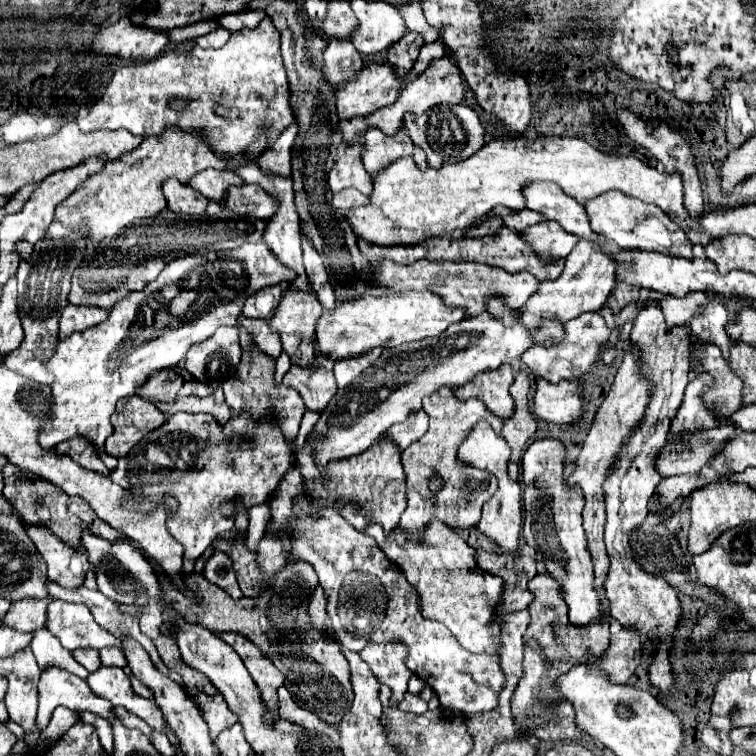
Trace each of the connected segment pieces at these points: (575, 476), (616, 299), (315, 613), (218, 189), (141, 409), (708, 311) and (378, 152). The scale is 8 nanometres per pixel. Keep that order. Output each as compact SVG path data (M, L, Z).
M627 350L625 360L617 370L611 392L605 396L601 408L595 414L593 428L581 448L581 454L579 454L575 468L573 468L573 474L567 478L569 486L579 484L585 494L585 508L583 508L581 516L583 516L583 528L585 528L585 536L587 536L587 550L591 552L593 566L595 566L595 590L599 592L601 604L605 602L603 582L605 582L605 576L609 570L609 556L607 556L607 550L603 544L605 502L603 502L601 484L605 482L605 472L609 470L609 464L613 464L613 456L617 456L617 448L621 448L621 440L625 440L625 436L629 436L629 428L633 428L633 424L637 424L637 420L641 420L641 412L645 412L645 384L641 384L641 380L637 380L637 376L641 376L641 372L637 372L637 364L633 364L633 360L637 360L637 356L633 356L633 350Z
M619 284L617 290L613 292L613 296L609 296L607 306L601 310L601 314L609 316L607 324L609 324L611 330L615 328L615 316L611 312L617 310L617 308L621 308L621 304L631 304L631 300L639 300L639 290L637 288L629 288L627 284Z
M317 586L317 590L311 596L309 616L311 616L311 624L315 628L325 628L325 632L329 632L329 636L333 636L333 630L329 628L329 620L327 620L327 612L325 612L325 592L321 592L321 586Z
M207 168L205 172L199 172L193 176L189 186L203 194L205 198L213 202L221 202L227 196L227 190L231 186L241 186L243 180L235 172L217 172L213 168Z
M129 396L125 402L129 406L115 412L113 434L103 446L105 452L115 458L127 456L135 444L139 444L149 432L161 428L165 422L163 412L159 412L153 402L139 396Z
M709 304L709 308L705 308L705 312L697 316L697 320L689 322L691 338L701 342L713 342L715 346L719 346L721 354L725 356L725 362L729 362L729 348L733 346L731 336L725 332L729 320L727 314L729 312L723 304Z
M369 128L369 132L365 132L363 140L365 140L363 164L365 164L365 170L369 172L369 176L375 176L377 172L385 170L385 166L389 166L391 162L395 162L397 158L403 158L403 156L413 156L417 168L421 168L421 170L427 168L425 152L421 152L409 140L407 132L399 132L397 136L391 138L391 136L385 136L377 128Z

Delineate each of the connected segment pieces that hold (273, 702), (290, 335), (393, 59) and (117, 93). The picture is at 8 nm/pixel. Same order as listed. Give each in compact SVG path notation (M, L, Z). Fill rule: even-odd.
M233 632L221 634L219 638L225 644L229 644L245 662L253 682L259 688L261 702L265 706L265 724L273 726L275 720L279 718L279 714L277 714L277 688L285 684L283 674L275 668L275 664L269 660L269 656L263 654L257 646L253 646L247 638L233 636Z
M285 290L279 308L275 310L275 316L269 320L269 326L273 332L279 334L281 344L283 344L283 352L291 358L291 364L297 366L309 366L313 360L313 344L311 344L311 336L315 334L315 326L317 320L321 316L321 304L317 300L317 296L313 296L311 292L295 292L295 290Z
M407 32L401 40L397 40L395 44L389 46L387 64L393 66L393 74L397 80L403 80L411 72L421 46L423 46L423 38L419 34L411 34L411 32Z
M265 16L257 28L237 30L231 40L219 50L201 48L197 44L179 44L163 50L149 62L137 62L119 68L113 74L113 80L107 86L105 94L87 108L87 114L77 116L77 124L85 132L97 128L125 128L139 136L159 136L167 124L181 124L181 128L197 128L197 132L217 132L213 148L217 148L219 152L243 152L257 138L257 132L261 132L261 128L265 128L269 144L273 144L277 136L293 122L289 98L291 90L281 58L281 34L273 26L271 18ZM169 98L187 98L189 104L181 110L175 110L169 106Z

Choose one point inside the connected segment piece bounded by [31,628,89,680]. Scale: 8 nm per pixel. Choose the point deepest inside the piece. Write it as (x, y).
(50, 654)

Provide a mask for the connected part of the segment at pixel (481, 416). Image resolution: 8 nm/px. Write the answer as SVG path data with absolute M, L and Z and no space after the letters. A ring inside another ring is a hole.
M442 387L430 396L422 400L423 410L429 416L429 432L425 438L413 442L403 450L401 462L407 476L407 510L401 516L401 528L407 530L407 534L413 540L421 540L425 526L429 520L441 520L449 528L471 528L477 526L481 518L481 506L483 498L473 498L473 490L467 488L467 466L457 458L459 444L469 434L471 428L475 428L477 422L485 420L497 434L503 432L503 420L497 418L487 410L487 406L475 398L471 400L457 400L453 389ZM429 450L435 452L435 458L429 458ZM433 472L443 480L443 488L439 492L431 492L427 488L429 480L433 478Z

